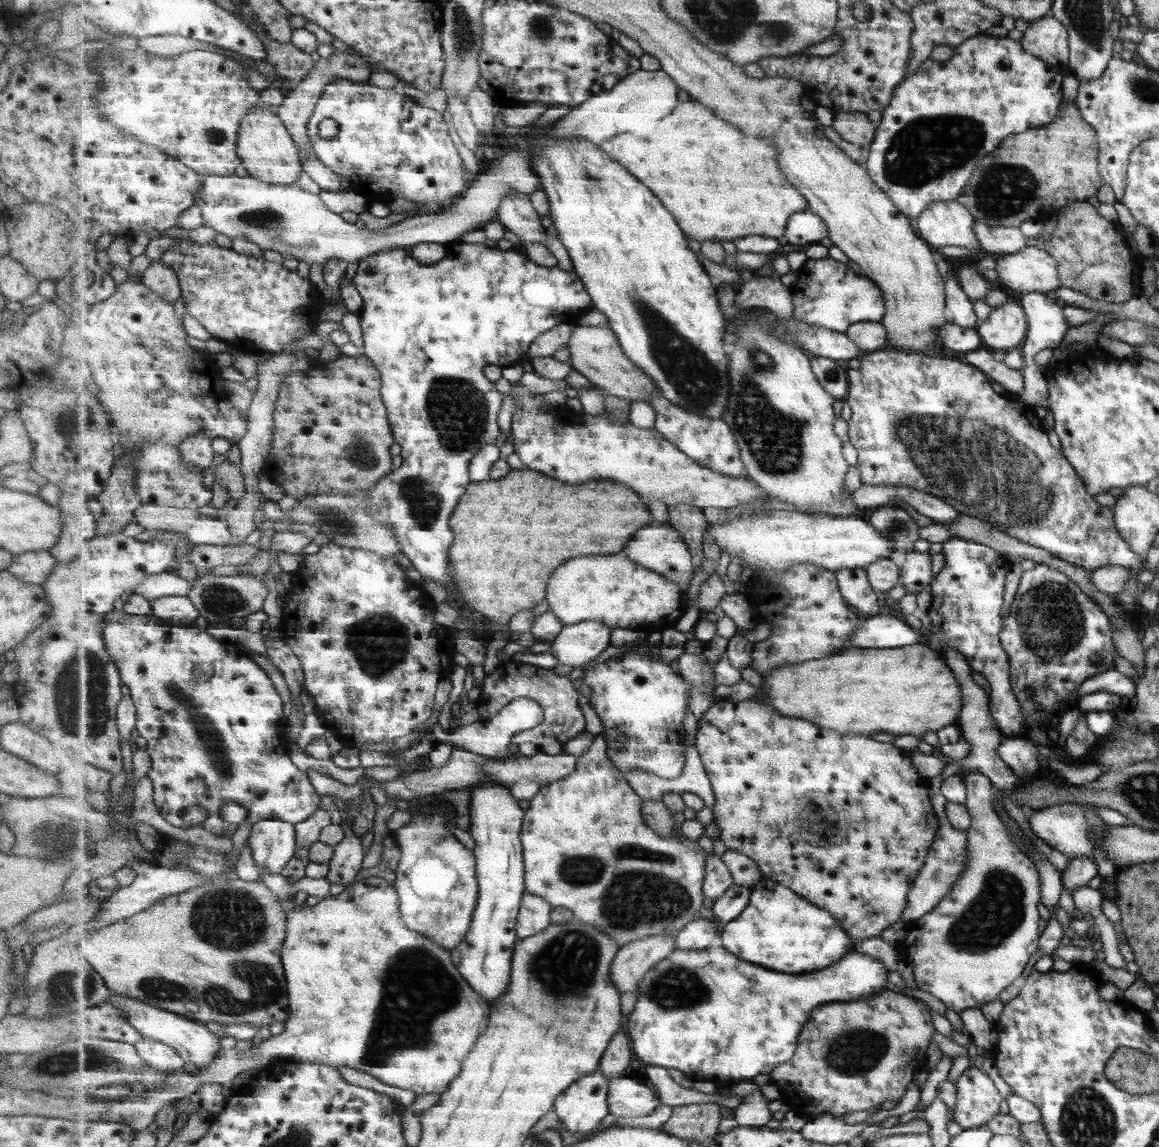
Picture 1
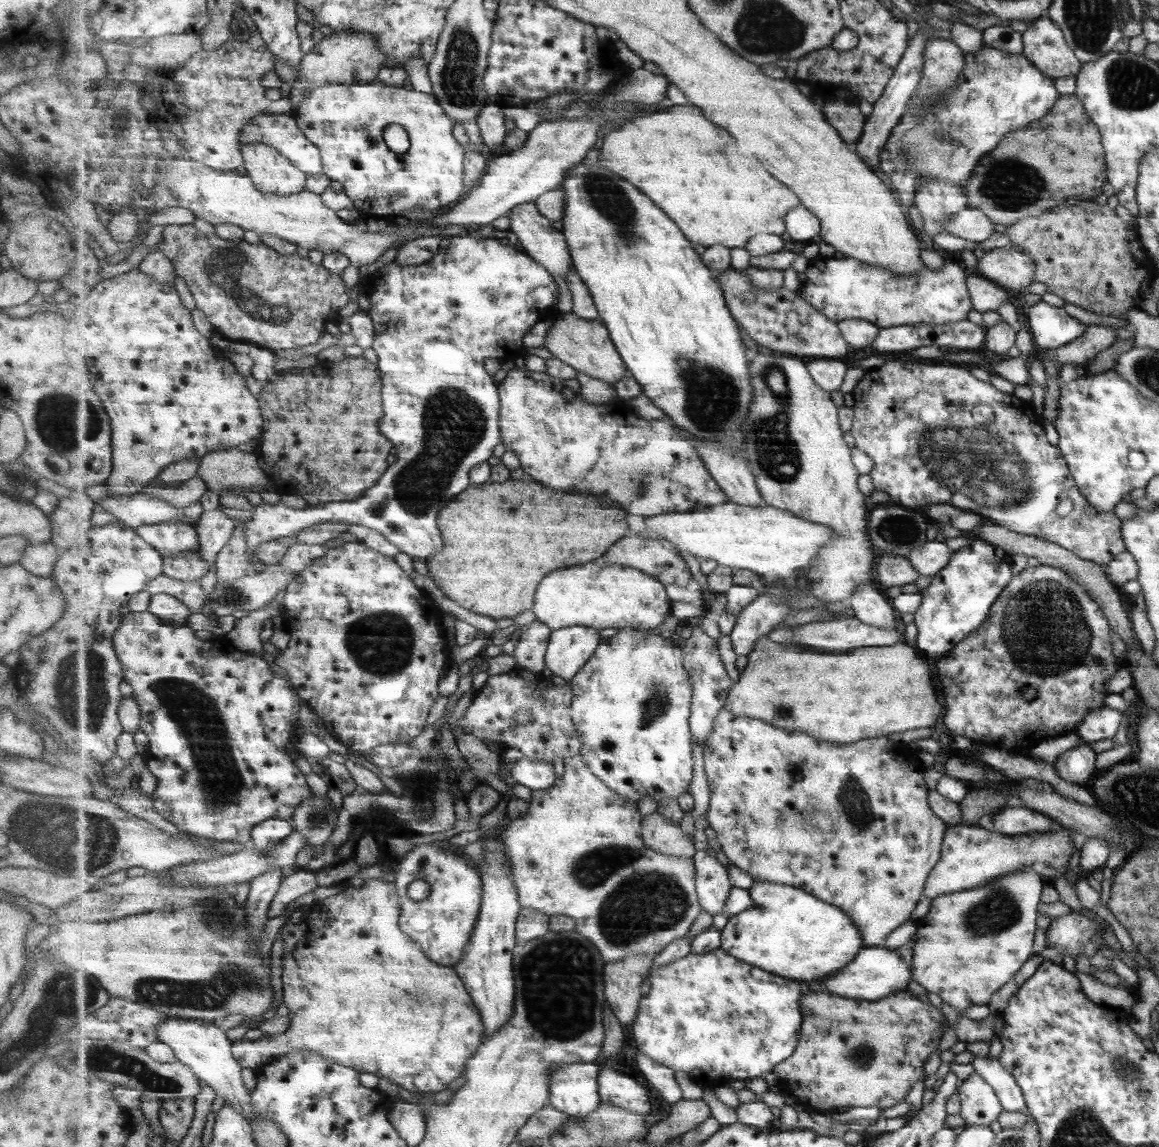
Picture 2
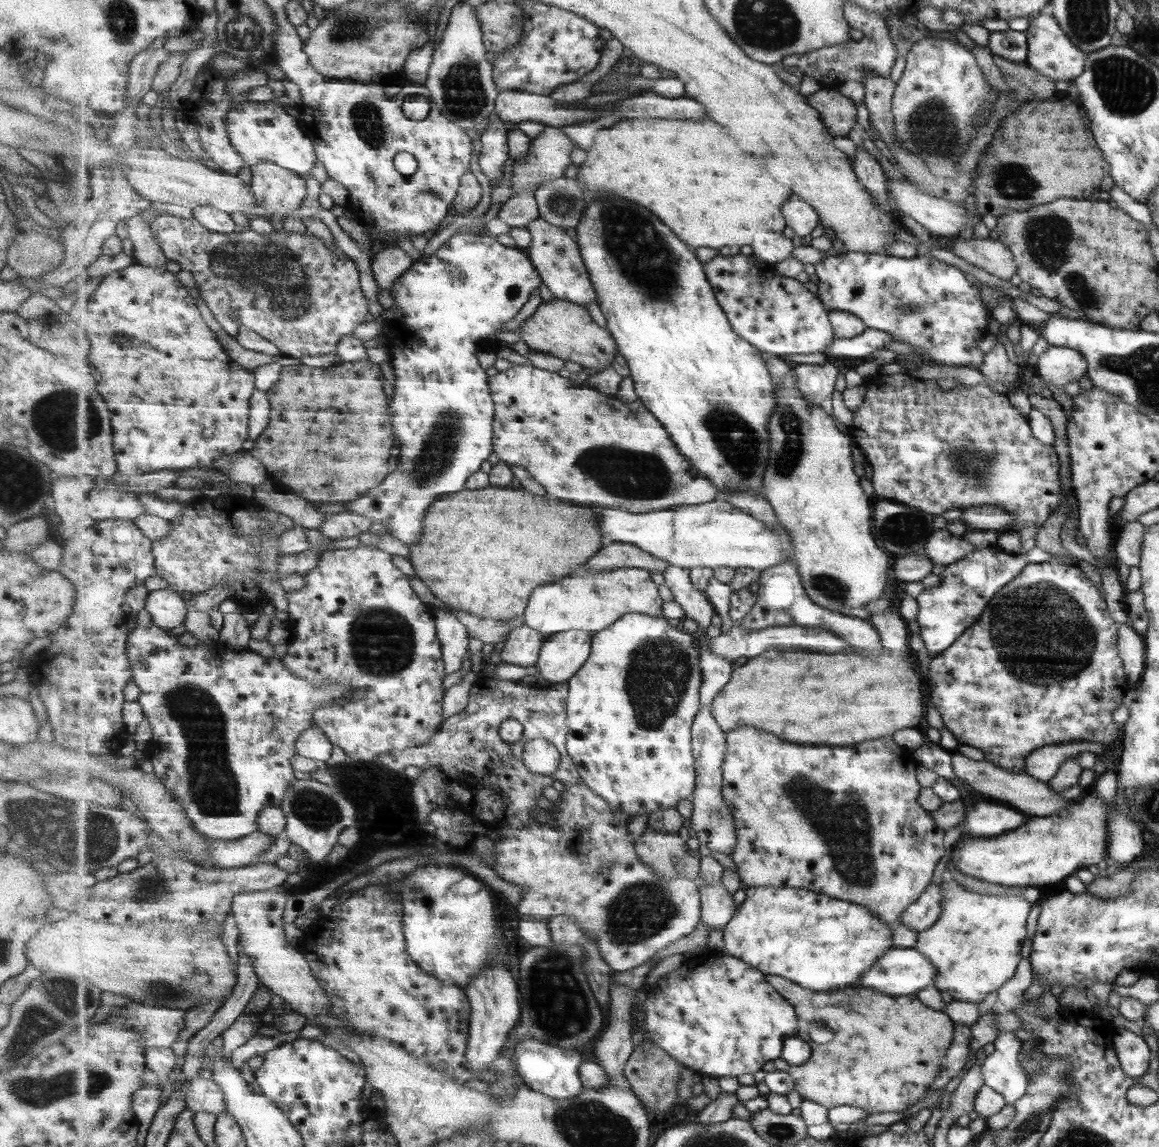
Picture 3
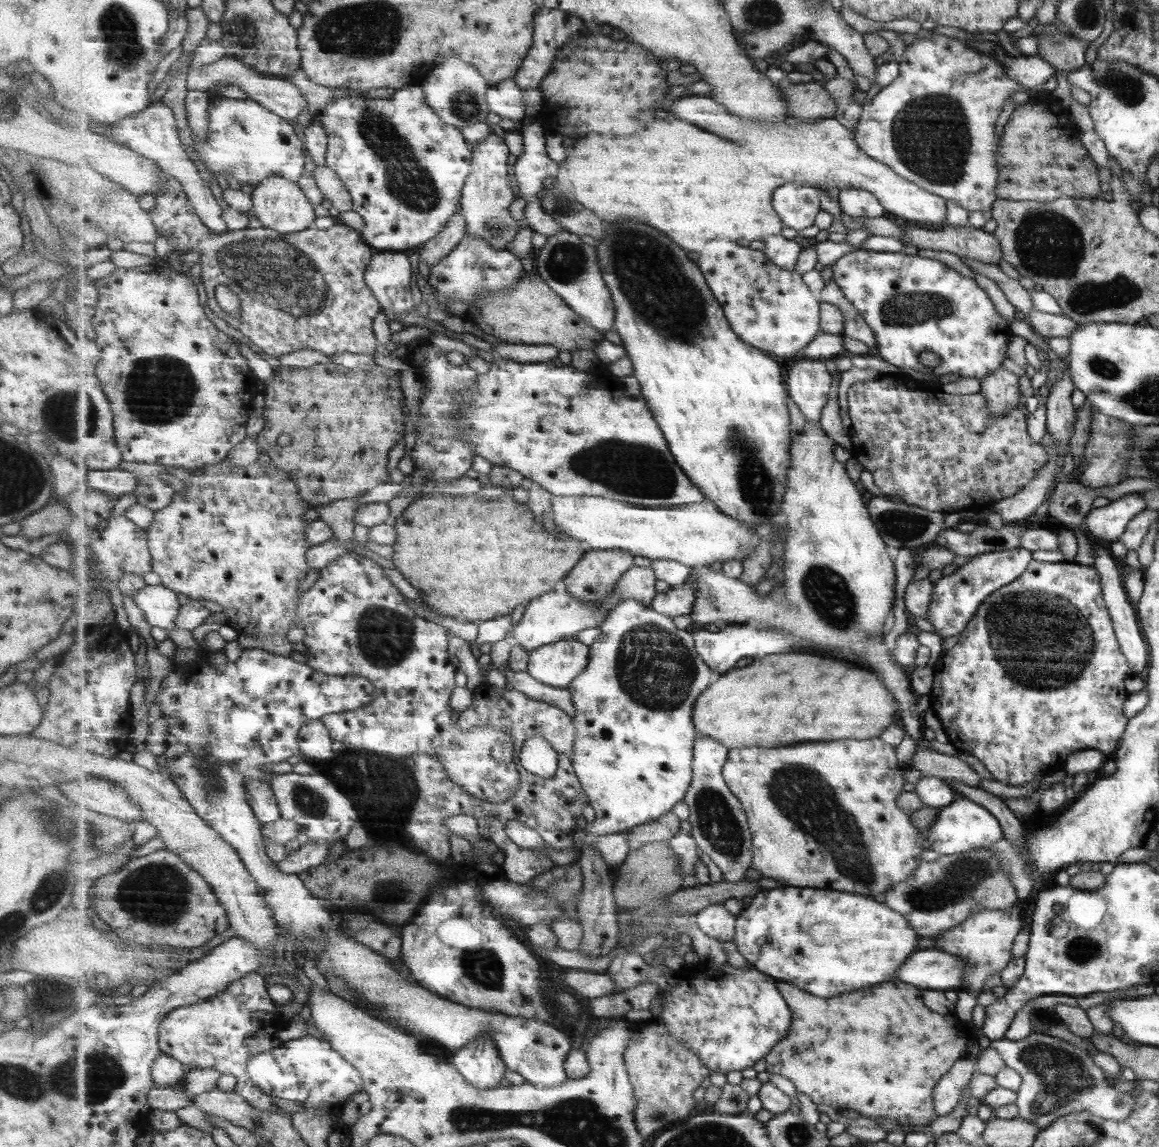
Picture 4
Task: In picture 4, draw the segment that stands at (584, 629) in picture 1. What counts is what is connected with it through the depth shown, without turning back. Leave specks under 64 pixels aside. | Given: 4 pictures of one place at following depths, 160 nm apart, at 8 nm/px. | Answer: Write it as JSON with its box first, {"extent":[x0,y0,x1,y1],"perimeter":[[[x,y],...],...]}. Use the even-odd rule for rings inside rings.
{"extent":[528,640,590,689],"perimeter":[[[563,640],[530,654],[528,672],[542,684],[569,689],[588,668],[590,646],[577,640]]]}

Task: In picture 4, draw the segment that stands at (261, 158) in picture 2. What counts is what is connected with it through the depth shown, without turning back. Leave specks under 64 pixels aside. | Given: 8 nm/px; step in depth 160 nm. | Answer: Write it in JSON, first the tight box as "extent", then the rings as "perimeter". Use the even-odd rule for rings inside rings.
{"extent":[252,177,315,233],"perimeter":[[[271,177],[261,183],[252,192],[254,215],[264,228],[271,228],[279,233],[299,233],[315,226],[315,208],[309,198],[301,192],[299,184],[283,177]]]}

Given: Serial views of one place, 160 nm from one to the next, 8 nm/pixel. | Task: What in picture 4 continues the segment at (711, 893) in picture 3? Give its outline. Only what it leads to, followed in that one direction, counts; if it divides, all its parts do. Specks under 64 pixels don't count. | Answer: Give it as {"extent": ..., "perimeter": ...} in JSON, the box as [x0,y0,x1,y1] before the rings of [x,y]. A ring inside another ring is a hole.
{"extent":[695,904,738,942],"perimeter":[[[722,904],[710,906],[695,914],[697,925],[707,936],[711,936],[721,942],[729,942],[736,939],[738,915],[733,915]]]}

